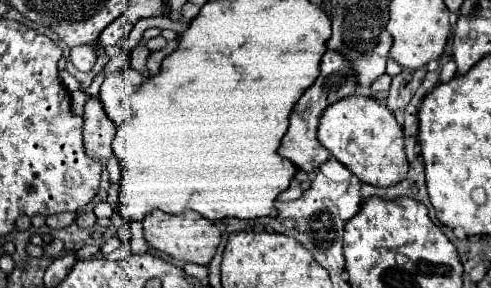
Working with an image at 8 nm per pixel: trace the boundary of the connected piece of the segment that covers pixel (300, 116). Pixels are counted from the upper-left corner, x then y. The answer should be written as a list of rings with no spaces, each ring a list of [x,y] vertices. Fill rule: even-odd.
[[[327,51],[323,55],[323,59],[321,59],[321,73],[319,73],[317,81],[305,91],[305,95],[299,99],[297,107],[291,113],[289,129],[283,135],[283,141],[281,141],[281,147],[279,147],[279,155],[291,159],[305,173],[319,171],[319,167],[331,157],[329,151],[325,151],[325,147],[321,147],[321,143],[317,139],[319,119],[321,119],[323,111],[331,103],[341,101],[345,97],[351,97],[351,95],[355,95],[355,91],[357,91],[357,75],[351,69],[349,61],[341,53],[337,53],[337,51]]]

